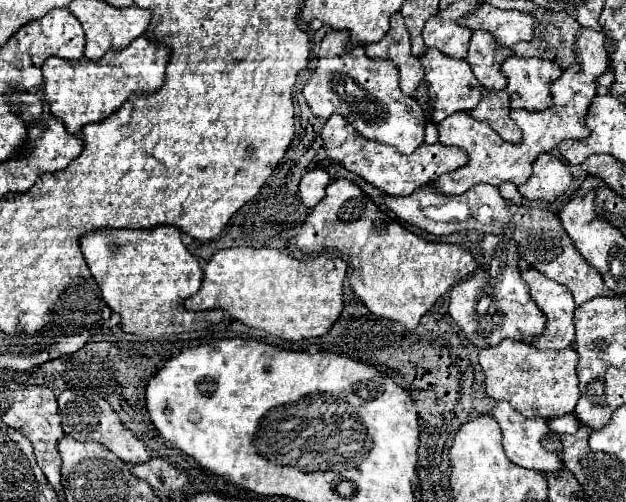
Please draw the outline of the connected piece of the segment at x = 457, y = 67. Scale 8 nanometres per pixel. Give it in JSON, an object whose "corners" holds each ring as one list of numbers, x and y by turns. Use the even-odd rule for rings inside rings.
{"corners":[[427,48,427,52,421,56,421,66,425,68,425,80,417,88,415,98,421,102,427,118,435,124,445,120,451,114,458,111,470,111,481,100,483,86,477,82,471,66,463,58,453,58,443,52,437,52,435,48]]}

